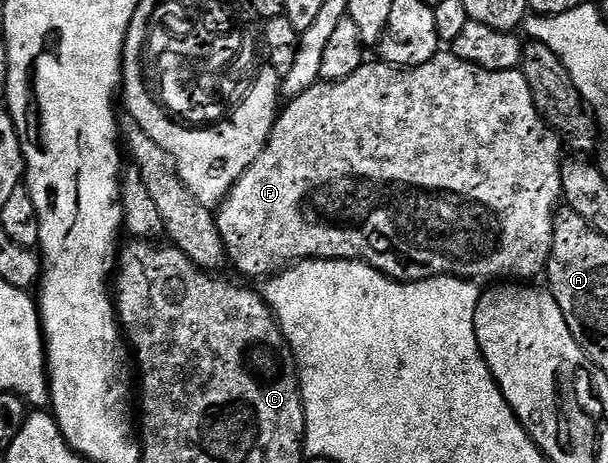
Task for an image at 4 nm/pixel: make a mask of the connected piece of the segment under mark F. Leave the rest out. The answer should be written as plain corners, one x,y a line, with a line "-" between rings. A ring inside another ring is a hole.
449,50
438,51
437,55
432,56
427,62
420,64
418,68
394,68
392,64
384,62
376,63
366,62
362,64
359,70
355,70
355,74
351,74
351,78
312,84
310,88
303,90
303,94
299,94
294,100
288,101
280,109
278,118
273,124
273,129
269,135
268,146
259,154
259,158
255,158
255,162
251,162
251,166
247,166
245,173
237,179
235,186
225,195
225,199
221,201
219,207
216,209
217,229
223,238
223,246
225,247
228,263
230,265
234,264
245,276
261,276
260,278
268,278
296,264
298,260
361,260
364,264
370,264
372,268
379,270
383,275
390,276
392,280
402,282
426,280
432,276
460,276
462,280
471,280
474,282
482,282
481,280
493,282
498,278
516,278
521,282
529,282
532,281
529,280
532,276
537,276
540,272
542,275
546,271
549,255
551,254
553,217
557,215
559,205
563,200
560,178
560,170
563,163
563,155
561,156
561,152
563,153
563,144
550,131
545,121
542,120
541,115
537,113
537,107
531,98
531,86
527,86
527,78
523,78
520,70
512,72
483,70
471,62
463,62

